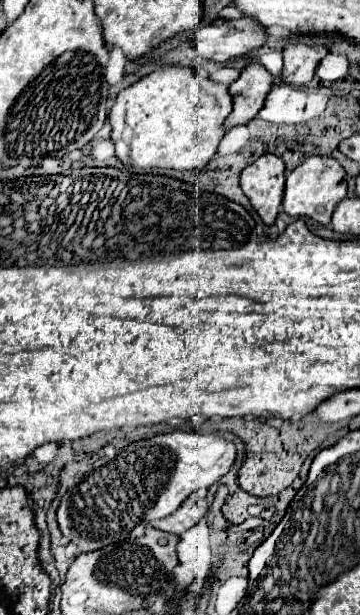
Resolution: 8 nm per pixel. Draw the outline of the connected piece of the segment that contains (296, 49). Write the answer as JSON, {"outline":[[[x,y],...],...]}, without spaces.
{"outline":[[[295,43],[295,45],[285,45],[283,49],[283,77],[287,83],[295,85],[305,85],[313,79],[315,69],[319,61],[329,53],[325,45],[313,45],[309,47],[307,43]]]}

